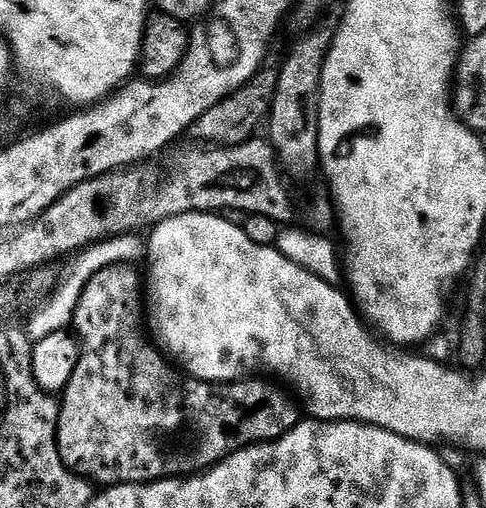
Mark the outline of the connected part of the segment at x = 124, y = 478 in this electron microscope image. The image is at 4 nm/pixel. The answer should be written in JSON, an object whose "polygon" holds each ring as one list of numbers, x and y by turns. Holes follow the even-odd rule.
{"polygon":[[114,264,89,278,77,302,73,328,81,351,77,370,73,370,73,378,69,378,61,393,57,442,67,469,96,485,131,484,131,470,147,472,145,476,151,481,202,474,229,456,229,450,239,452,245,448,245,442,261,444,261,438,266,438,267,441,280,440,301,419,296,401,282,387,274,388,263,380,255,380,256,378,234,382,192,378,187,390,183,392,184,373,169,363,168,357,152,343,145,331,145,288,140,273,130,264],[131,366,137,372,145,372,141,376,145,378,145,382,135,390,133,396,133,408,139,408,139,414,131,414],[183,410,187,412,189,420,201,420,201,424,193,426,193,430,187,432,173,430,179,426]]}

